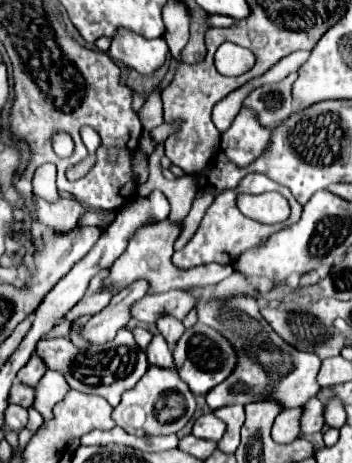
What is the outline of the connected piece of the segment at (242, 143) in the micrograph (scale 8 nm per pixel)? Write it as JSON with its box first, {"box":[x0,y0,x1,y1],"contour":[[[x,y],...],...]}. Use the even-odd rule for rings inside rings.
{"box":[221,110,269,168],"contour":[[[241,110],[231,128],[221,136],[221,150],[229,162],[245,168],[265,154],[269,140],[269,130],[265,130],[253,114],[245,114],[245,110]]]}

